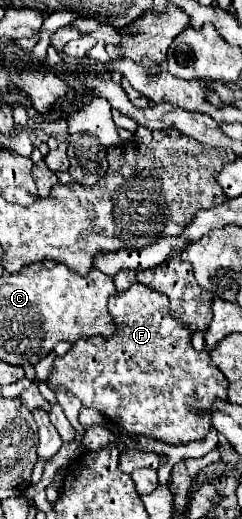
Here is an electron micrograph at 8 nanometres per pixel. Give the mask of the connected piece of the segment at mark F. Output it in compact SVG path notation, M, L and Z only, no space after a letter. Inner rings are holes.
M132 284L126 292L118 292L108 300L108 312L116 324L116 332L110 338L92 336L78 340L72 352L56 358L52 374L46 380L48 388L52 392L56 392L60 386L70 390L84 408L98 410L110 422L118 424L130 434L162 440L166 444L188 444L192 440L202 440L212 426L212 404L218 398L226 400L226 378L216 366L210 364L210 354L206 350L196 352L192 348L190 332L182 322L174 320L168 310L168 298L150 290L148 286Z

